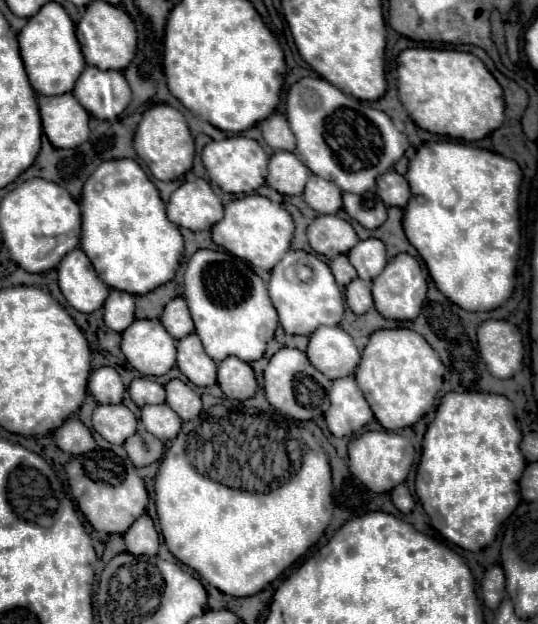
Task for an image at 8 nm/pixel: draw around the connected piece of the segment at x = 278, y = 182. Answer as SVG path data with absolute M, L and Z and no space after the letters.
M274 152L268 164L266 184L276 188L280 194L300 196L306 186L308 172L310 170L306 170L294 152Z

